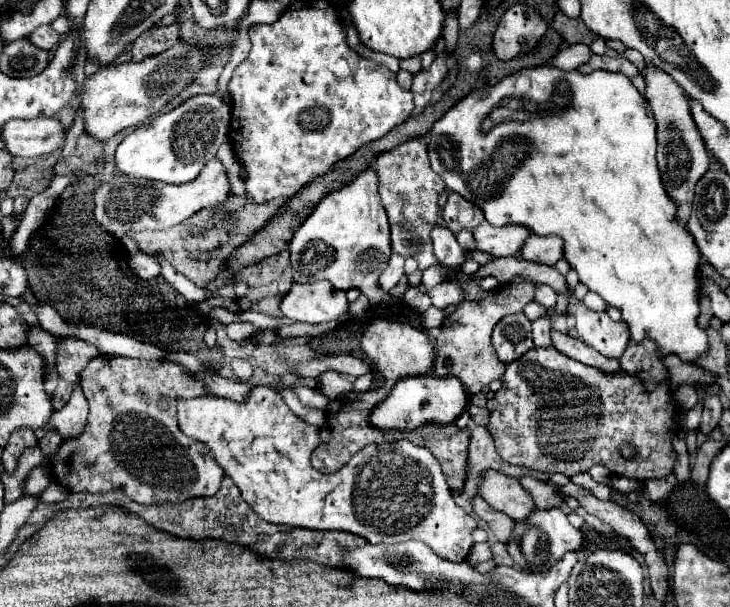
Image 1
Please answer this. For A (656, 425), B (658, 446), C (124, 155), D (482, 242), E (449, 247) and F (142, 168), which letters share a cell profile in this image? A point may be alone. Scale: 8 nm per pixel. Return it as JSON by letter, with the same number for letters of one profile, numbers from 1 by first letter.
{"A":1,"B":1,"C":2,"D":3,"E":4,"F":2}

